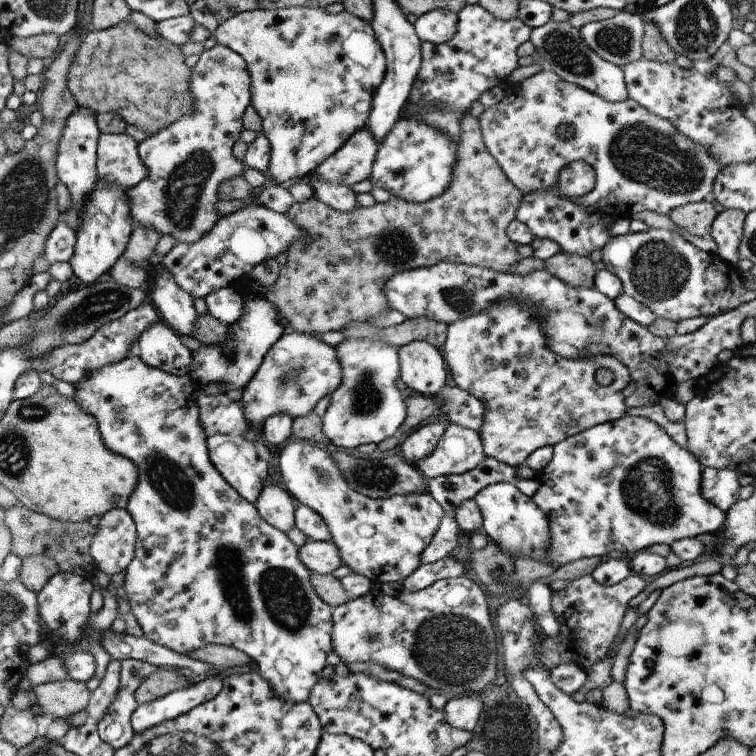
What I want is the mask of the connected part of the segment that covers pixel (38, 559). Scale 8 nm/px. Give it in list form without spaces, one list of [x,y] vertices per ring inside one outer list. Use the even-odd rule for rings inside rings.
[[[32,555],[23,559],[17,577],[38,594],[48,580],[59,571],[58,563],[53,558],[46,555]]]

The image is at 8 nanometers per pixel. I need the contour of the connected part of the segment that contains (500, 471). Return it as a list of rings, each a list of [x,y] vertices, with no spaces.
[[[486,457],[479,465],[471,471],[461,475],[442,475],[426,480],[428,494],[434,497],[438,504],[442,505],[446,515],[454,516],[456,509],[462,501],[473,499],[483,488],[494,483],[514,483],[521,479],[518,477],[518,467],[500,462],[495,458]]]

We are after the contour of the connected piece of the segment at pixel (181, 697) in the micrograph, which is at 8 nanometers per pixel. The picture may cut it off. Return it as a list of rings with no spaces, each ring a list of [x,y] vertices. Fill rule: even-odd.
[[[215,671],[214,673],[212,672],[210,678],[204,677],[202,682],[198,682],[194,686],[190,686],[190,688],[177,688],[175,691],[164,695],[164,698],[160,697],[156,701],[138,705],[131,716],[132,728],[136,733],[143,733],[152,728],[152,726],[159,725],[161,722],[178,718],[178,716],[186,714],[194,707],[211,701],[222,690],[222,687],[223,679],[218,676],[218,671]]]

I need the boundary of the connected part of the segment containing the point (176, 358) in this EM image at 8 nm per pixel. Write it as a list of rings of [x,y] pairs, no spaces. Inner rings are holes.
[[[163,320],[156,321],[139,336],[136,350],[150,366],[178,376],[189,374],[193,354]]]

